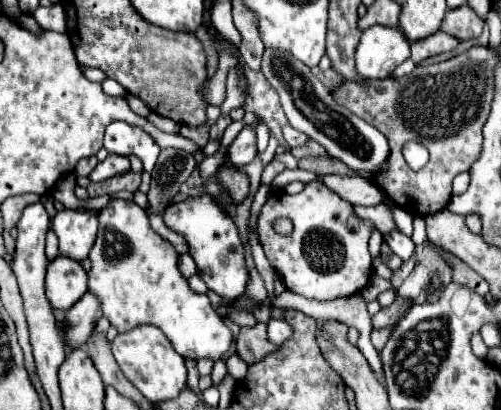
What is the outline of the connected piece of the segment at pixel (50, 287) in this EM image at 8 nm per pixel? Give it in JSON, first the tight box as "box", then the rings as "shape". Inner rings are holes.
{"box":[47,257,87,311],"shape":[[[57,257],[47,267],[47,299],[53,309],[67,311],[87,293],[87,271],[79,261]]]}

